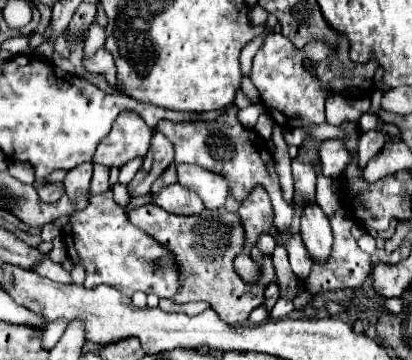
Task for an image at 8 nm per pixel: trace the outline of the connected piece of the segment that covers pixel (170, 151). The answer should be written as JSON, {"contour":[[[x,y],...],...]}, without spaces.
{"contour":[[[156,131],[150,141],[150,151],[144,157],[140,171],[134,181],[130,181],[130,195],[146,195],[150,193],[150,185],[162,175],[162,171],[174,161],[174,147],[166,135]]]}

